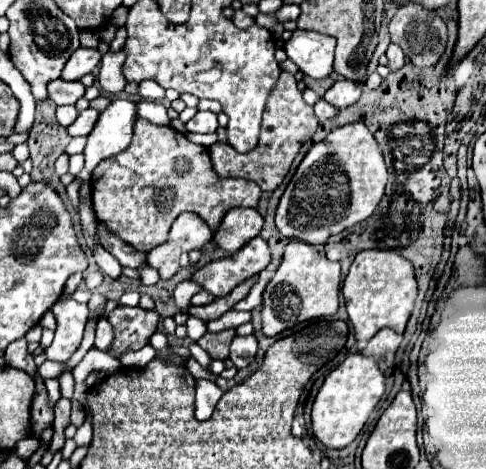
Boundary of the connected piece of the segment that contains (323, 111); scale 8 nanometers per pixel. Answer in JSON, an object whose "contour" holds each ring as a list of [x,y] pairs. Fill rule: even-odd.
{"contour":[[[319,99],[319,101],[315,103],[315,115],[317,115],[319,121],[331,119],[331,117],[335,117],[337,113],[339,113],[339,109],[335,109],[333,105],[329,105],[325,99]]]}

